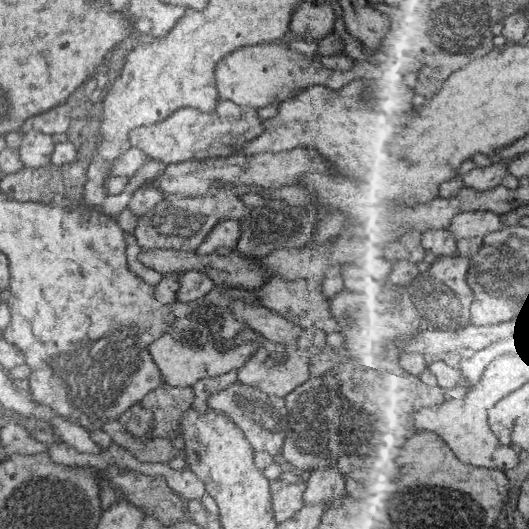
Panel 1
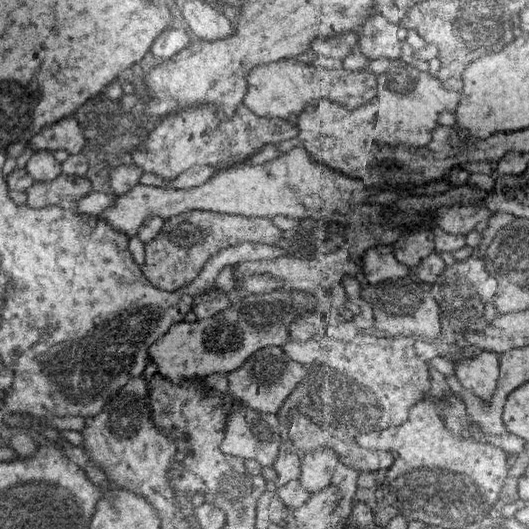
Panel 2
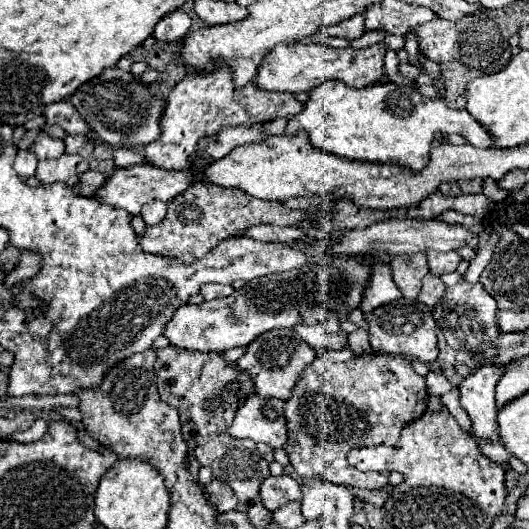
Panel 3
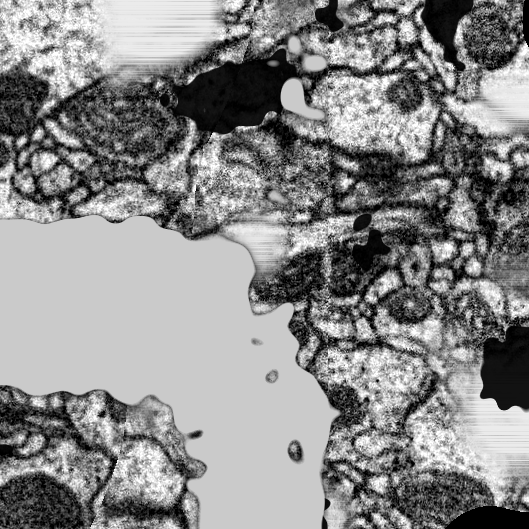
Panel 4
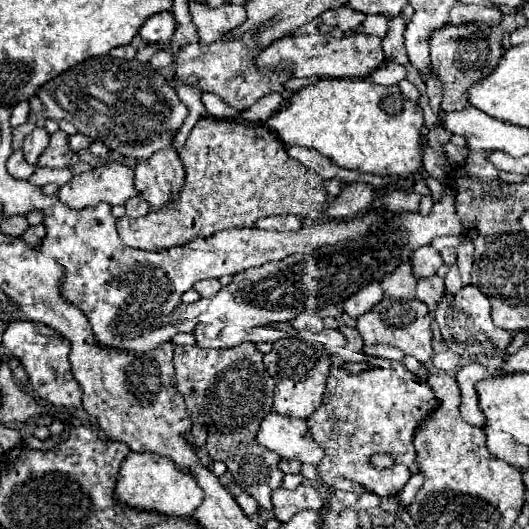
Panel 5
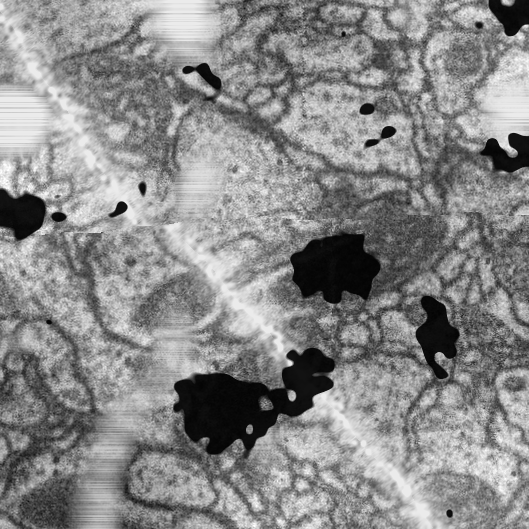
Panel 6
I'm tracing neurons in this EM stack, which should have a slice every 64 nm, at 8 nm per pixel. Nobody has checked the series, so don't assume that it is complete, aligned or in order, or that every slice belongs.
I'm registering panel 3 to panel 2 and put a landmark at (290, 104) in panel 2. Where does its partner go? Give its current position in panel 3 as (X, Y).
(294, 84)

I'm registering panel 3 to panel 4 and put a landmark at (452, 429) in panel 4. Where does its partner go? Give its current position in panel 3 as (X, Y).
(448, 443)

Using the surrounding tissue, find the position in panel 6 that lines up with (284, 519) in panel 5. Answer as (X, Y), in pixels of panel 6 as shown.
(292, 521)

